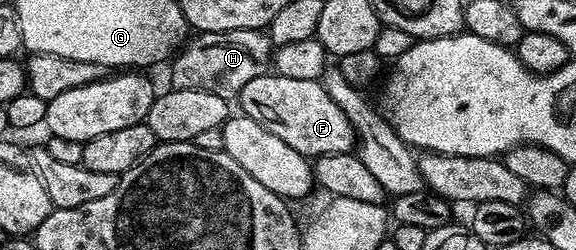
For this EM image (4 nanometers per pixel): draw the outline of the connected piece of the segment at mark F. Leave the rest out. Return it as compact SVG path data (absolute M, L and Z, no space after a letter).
M264 73L253 77L237 96L238 110L249 116L257 125L269 129L273 137L281 137L285 145L297 149L297 153L318 157L329 153L352 153L356 150L354 126L329 97L319 79L296 81L293 77L281 77Z

